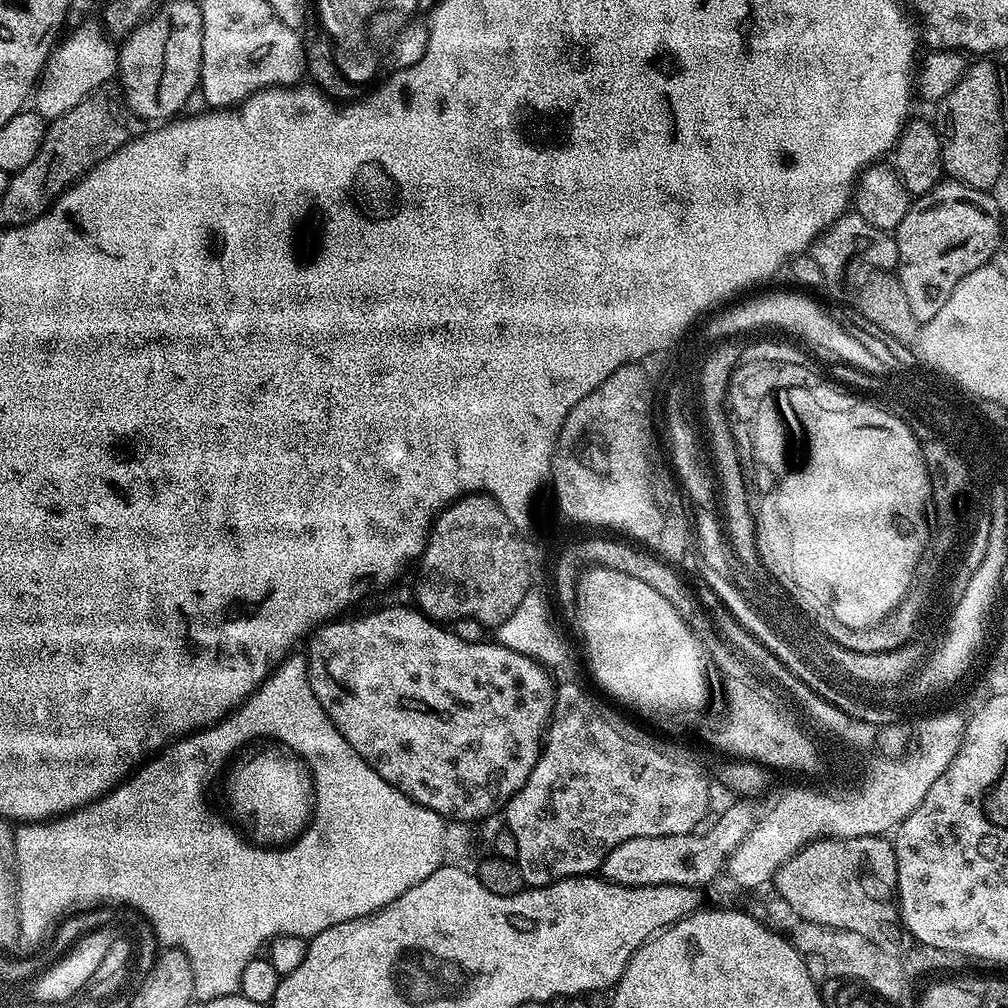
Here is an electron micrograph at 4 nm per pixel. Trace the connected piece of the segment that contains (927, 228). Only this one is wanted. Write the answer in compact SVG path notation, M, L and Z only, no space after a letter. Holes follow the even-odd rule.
M951 178L941 179L930 191L915 197L909 203L902 222L894 229L898 246L898 275L902 291L906 293L906 303L910 305L910 314L914 314L917 325L923 326L942 310L946 298L954 294L954 286L974 270L993 259L996 247L1000 244L1000 212L992 201L993 193L983 188L971 188ZM976 204L984 204L984 212Z

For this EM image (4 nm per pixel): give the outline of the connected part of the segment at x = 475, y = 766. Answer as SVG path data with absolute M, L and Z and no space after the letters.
M415 607L410 608L380 608L377 612L372 612L369 616L360 616L357 620L344 620L348 618L340 618L335 622L329 622L316 629L311 633L310 639L307 641L308 652L306 651L306 659L308 661L308 677L310 678L310 686L314 690L314 698L318 698L318 702L322 706L322 710L326 710L326 714L330 718L330 722L334 722L334 726L338 730L338 734L342 734L342 738L346 738L346 742L350 742L350 746L354 746L356 753L362 757L365 762L386 782L390 782L390 786L394 786L397 792L406 794L415 802L415 804L421 804L422 806L429 808L438 814L443 816L445 821L448 822L467 822L466 820L480 820L483 816L488 816L491 812L499 813L507 804L508 799L514 795L518 790L522 790L522 786L526 782L526 778L530 778L530 770L534 770L534 766L538 762L540 757L540 750L542 747L542 741L546 735L546 729L548 722L552 718L552 704L556 700L557 685L552 684L552 676L545 665L540 664L534 658L530 658L526 654L518 654L514 650L507 648L505 644L499 642L481 642L475 644L474 642L464 642L460 638L456 637L452 630L447 627L441 626L435 620L425 616L424 613L417 610Z

